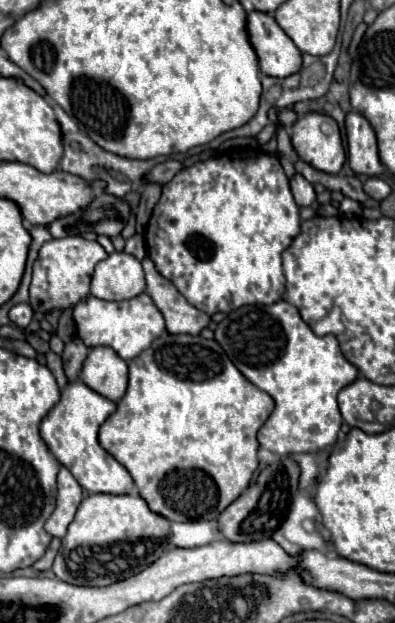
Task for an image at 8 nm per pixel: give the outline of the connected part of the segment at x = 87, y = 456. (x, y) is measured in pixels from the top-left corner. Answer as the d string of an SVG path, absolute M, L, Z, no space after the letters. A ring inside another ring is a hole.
M70 382L62 390L60 402L40 424L40 436L50 452L90 494L134 494L134 480L128 470L98 442L98 428L114 410L116 404L108 398L96 394L82 382Z

